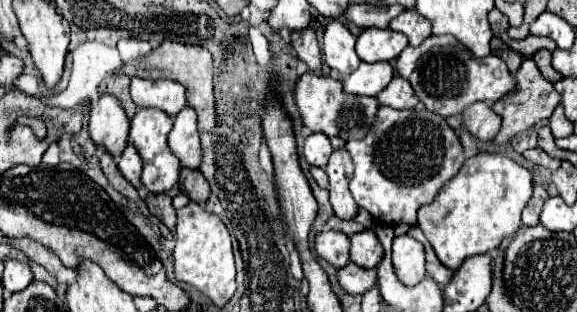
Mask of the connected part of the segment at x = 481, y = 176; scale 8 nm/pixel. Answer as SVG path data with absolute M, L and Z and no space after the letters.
M478 153L462 165L458 175L444 185L434 203L420 207L418 227L434 247L438 259L456 271L466 257L488 253L520 227L520 213L532 197L532 173L500 153Z

